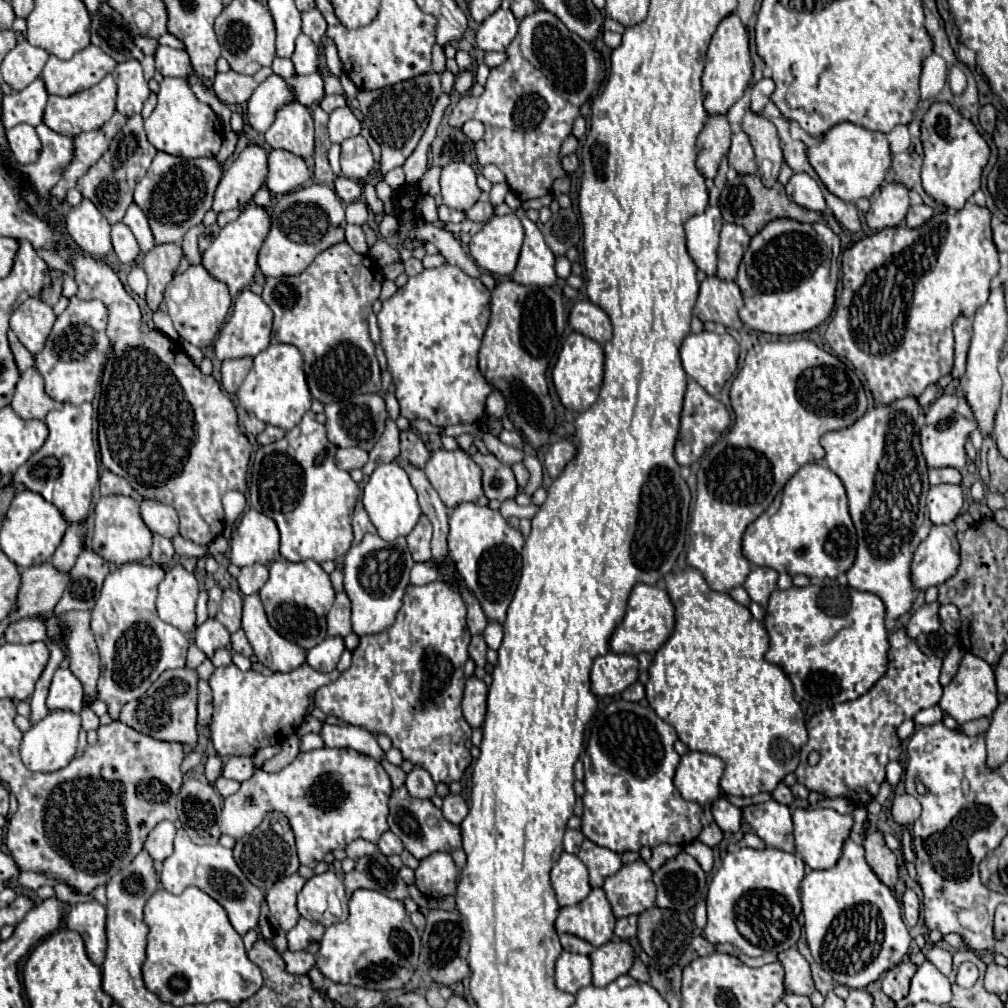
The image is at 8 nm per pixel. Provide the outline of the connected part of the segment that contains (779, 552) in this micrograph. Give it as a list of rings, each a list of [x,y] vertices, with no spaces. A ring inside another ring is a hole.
[[[805,464],[801,466],[793,478],[785,484],[783,492],[773,500],[773,504],[747,526],[743,536],[743,556],[755,566],[767,566],[789,576],[803,574],[807,578],[835,578],[841,572],[847,572],[853,564],[857,548],[855,528],[847,510],[845,488],[835,472],[821,464]]]

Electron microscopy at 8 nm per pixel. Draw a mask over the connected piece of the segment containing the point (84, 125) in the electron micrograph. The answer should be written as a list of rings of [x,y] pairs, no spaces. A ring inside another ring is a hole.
[[[107,74],[99,84],[91,86],[87,90],[81,90],[77,94],[71,94],[71,96],[49,96],[49,102],[47,102],[45,114],[43,114],[43,122],[51,130],[55,130],[57,134],[73,138],[73,136],[81,134],[81,132],[101,128],[115,112],[115,98],[117,98],[117,84],[115,84],[113,76]]]

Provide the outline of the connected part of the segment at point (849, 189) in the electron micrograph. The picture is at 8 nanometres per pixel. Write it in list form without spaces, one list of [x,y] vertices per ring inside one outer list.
[[[843,122],[809,146],[809,162],[831,194],[855,204],[859,198],[871,198],[885,182],[887,170],[891,168],[891,148],[883,132]]]

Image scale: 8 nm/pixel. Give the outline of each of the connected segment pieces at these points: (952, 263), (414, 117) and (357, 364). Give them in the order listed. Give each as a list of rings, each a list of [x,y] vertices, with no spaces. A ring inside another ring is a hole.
[[[967,202],[955,216],[941,212],[921,228],[885,228],[861,238],[843,252],[843,294],[827,326],[825,340],[837,356],[845,356],[865,374],[875,402],[887,406],[907,396],[919,398],[929,384],[951,374],[951,326],[959,314],[973,316],[977,308],[985,304],[989,298],[989,282],[999,272],[999,252],[991,238],[989,220],[991,214],[987,208]]]
[[[425,72],[421,76],[415,76],[411,80],[399,82],[391,88],[381,88],[373,92],[359,90],[357,100],[359,108],[363,112],[365,124],[369,126],[373,138],[381,144],[381,174],[385,176],[391,168],[403,166],[407,156],[415,150],[419,138],[423,136],[429,116],[433,110],[433,104],[443,94],[441,88],[441,74],[437,72]]]
[[[341,242],[321,252],[303,274],[267,278],[263,286],[261,296],[275,314],[275,338],[303,352],[309,390],[323,404],[381,390],[375,344],[367,328],[367,318],[373,302],[379,298],[381,284],[381,268],[369,256],[361,256],[347,242]]]

